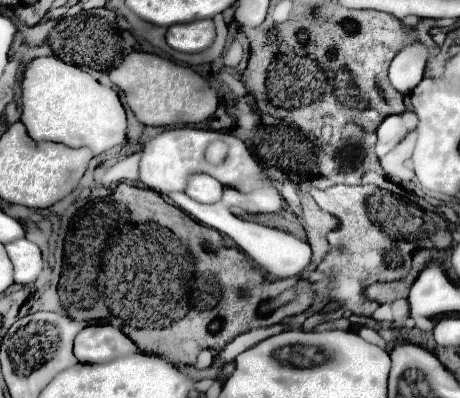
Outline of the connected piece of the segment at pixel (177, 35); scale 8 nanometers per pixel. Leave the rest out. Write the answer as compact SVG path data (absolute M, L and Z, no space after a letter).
M195 20L189 24L173 24L167 30L167 44L179 52L201 52L215 40L213 20Z

